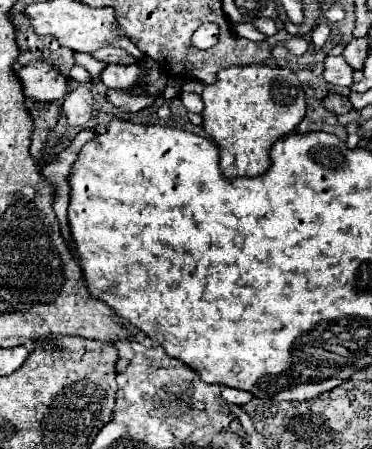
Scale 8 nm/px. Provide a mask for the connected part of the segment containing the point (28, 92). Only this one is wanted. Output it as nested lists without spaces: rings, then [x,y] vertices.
[[[30,62],[18,70],[24,96],[38,102],[54,102],[66,96],[70,78],[50,62]]]

